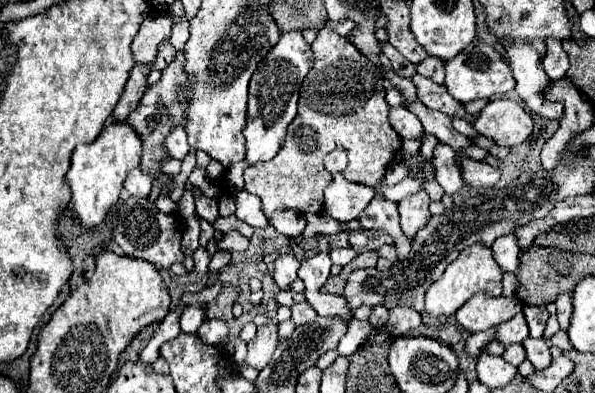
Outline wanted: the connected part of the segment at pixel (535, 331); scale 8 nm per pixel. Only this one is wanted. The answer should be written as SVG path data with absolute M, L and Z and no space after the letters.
M538 305L526 307L526 309L524 309L524 315L526 315L526 319L528 319L530 337L542 337L544 327L546 327L546 321L548 321L548 317L550 317L550 313L546 311L546 307L538 307Z

